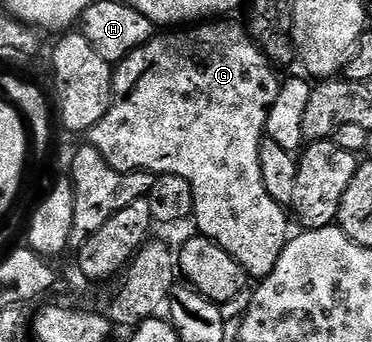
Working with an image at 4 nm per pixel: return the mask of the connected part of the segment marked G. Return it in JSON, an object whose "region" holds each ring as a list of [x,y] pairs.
{"region":[[[201,22],[196,26],[186,27],[184,30],[169,30],[166,36],[161,36],[161,34],[154,35],[153,39],[149,40],[143,46],[139,46],[132,52],[132,54],[127,57],[126,60],[121,61],[120,64],[116,65],[114,74],[113,74],[113,97],[111,98],[111,102],[109,103],[109,109],[107,110],[107,114],[105,117],[98,122],[93,128],[89,129],[87,133],[88,143],[96,150],[98,154],[106,160],[111,167],[117,172],[139,172],[146,171],[150,174],[156,174],[157,176],[178,176],[179,178],[186,181],[189,184],[190,190],[193,192],[193,206],[191,209],[191,220],[194,220],[197,223],[196,231],[200,233],[200,235],[205,236],[208,240],[213,240],[214,243],[218,245],[218,247],[222,248],[230,255],[235,262],[239,264],[239,266],[244,270],[246,277],[253,278],[253,276],[257,276],[256,278],[264,278],[271,274],[271,270],[275,270],[275,262],[279,262],[279,254],[283,254],[283,250],[285,249],[287,241],[290,239],[291,231],[289,232],[289,220],[290,217],[287,215],[285,217],[285,212],[281,209],[282,205],[278,203],[278,201],[273,200],[267,194],[267,190],[264,189],[263,186],[263,178],[260,176],[260,146],[263,137],[265,136],[265,122],[267,120],[267,114],[271,110],[271,106],[275,102],[275,98],[277,97],[277,90],[279,87],[279,79],[277,80],[277,76],[273,71],[275,71],[274,65],[271,63],[268,56],[265,55],[264,52],[261,51],[260,48],[257,47],[257,41],[253,39],[252,36],[249,35],[248,31],[244,27],[236,28],[233,24],[217,24],[221,22]]]}

